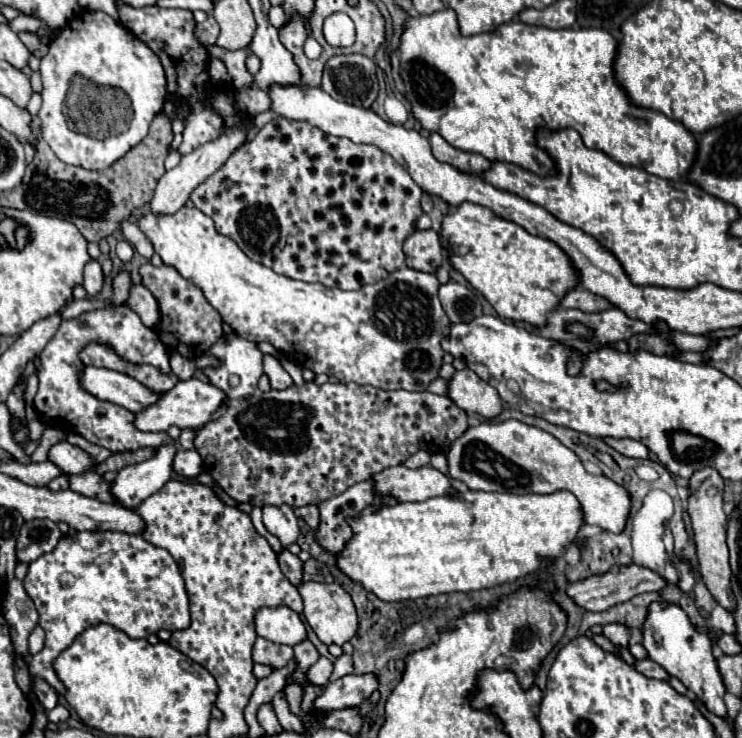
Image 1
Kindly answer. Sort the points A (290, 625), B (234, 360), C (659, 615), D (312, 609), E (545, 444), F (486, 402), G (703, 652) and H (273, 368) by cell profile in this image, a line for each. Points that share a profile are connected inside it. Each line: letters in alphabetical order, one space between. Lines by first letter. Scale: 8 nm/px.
A
B
C G
D
E
F
H

